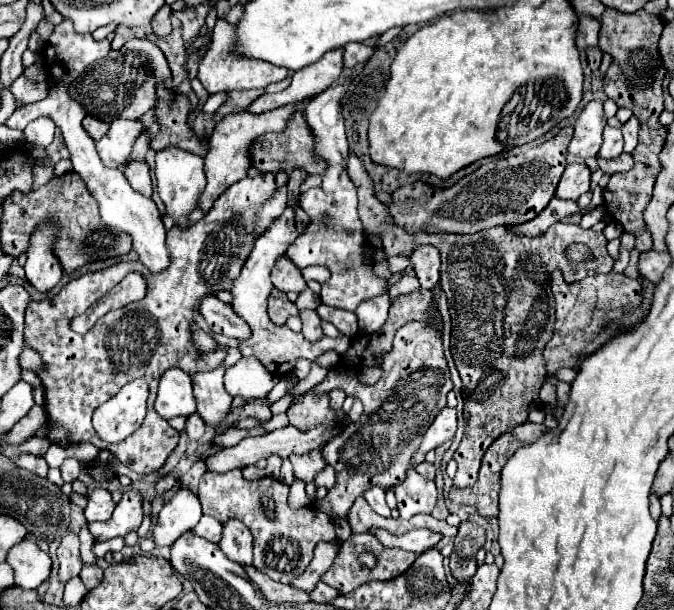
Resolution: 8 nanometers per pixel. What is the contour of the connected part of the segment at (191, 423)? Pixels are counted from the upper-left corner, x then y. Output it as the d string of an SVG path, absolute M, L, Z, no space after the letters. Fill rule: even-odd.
M197 412L187 418L185 430L187 430L187 436L189 436L191 442L199 442L201 440L201 436L205 432L205 424L203 424L203 420L201 420L201 416Z

